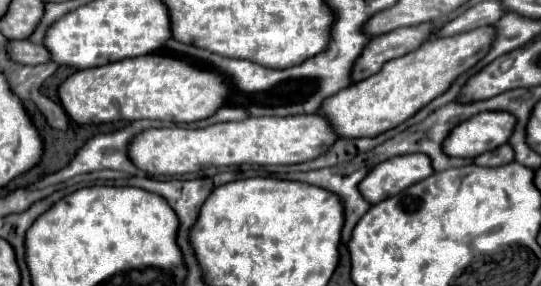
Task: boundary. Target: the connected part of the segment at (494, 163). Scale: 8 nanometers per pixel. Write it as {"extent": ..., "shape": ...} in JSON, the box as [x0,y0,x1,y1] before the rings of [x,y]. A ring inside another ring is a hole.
{"extent":[473,144,513,168],"shape":[[[503,144],[501,148],[497,148],[493,152],[487,152],[485,156],[475,158],[473,162],[479,164],[479,166],[485,166],[485,168],[499,168],[499,166],[511,162],[511,160],[513,160],[513,150],[511,150],[511,146]]]}

